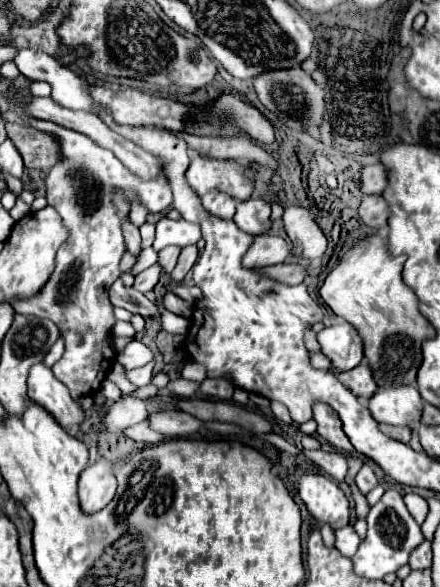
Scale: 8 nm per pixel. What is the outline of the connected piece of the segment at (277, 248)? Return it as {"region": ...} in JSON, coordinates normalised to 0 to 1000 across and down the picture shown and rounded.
{"region":[[[589,399],[580,402],[575,419],[557,433],[552,450],[561,457],[602,457],[602,453],[643,450],[657,440],[661,440],[661,426],[643,405],[616,399]]]}

